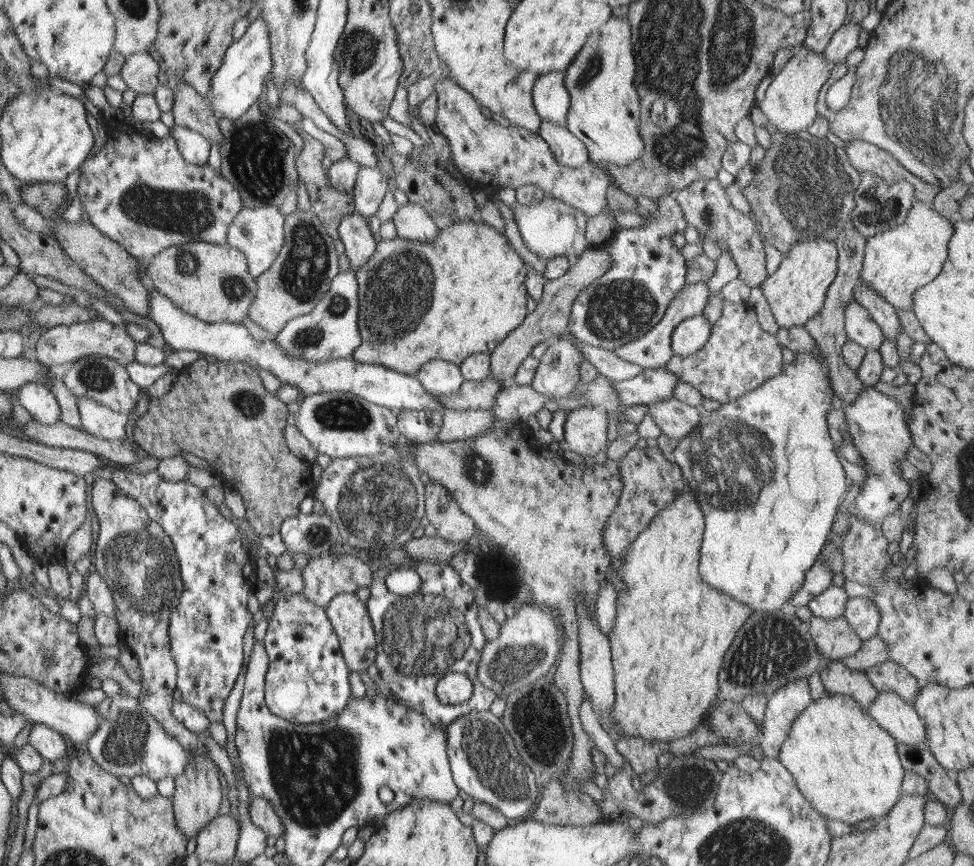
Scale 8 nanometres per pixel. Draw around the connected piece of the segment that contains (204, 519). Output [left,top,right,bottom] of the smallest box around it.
[107,466,253,723]

